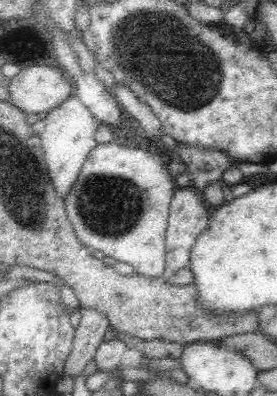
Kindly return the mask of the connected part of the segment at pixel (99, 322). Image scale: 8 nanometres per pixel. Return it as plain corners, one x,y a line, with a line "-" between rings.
84,309
81,322
76,328
72,350
64,363
61,378
80,376
89,362
97,356
97,348
105,340
104,335
110,329
109,319
99,311

